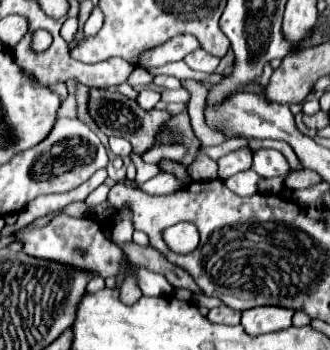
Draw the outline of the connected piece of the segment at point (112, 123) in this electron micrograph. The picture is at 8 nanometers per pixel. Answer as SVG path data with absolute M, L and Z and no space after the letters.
M97 88L91 90L91 96L89 96L89 114L95 118L97 126L101 128L105 136L127 138L135 154L143 154L145 150L149 150L155 144L155 134L159 132L159 128L165 126L171 118L167 112L161 112L155 108L143 110L137 106L135 100L127 100L119 92L107 92L107 90L97 90Z

